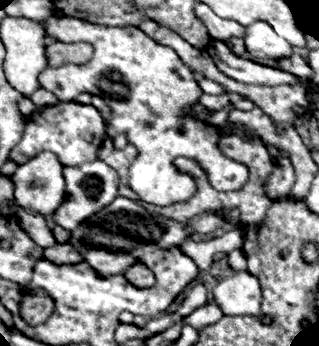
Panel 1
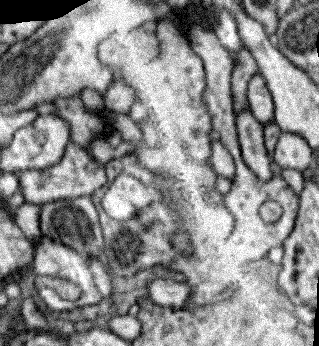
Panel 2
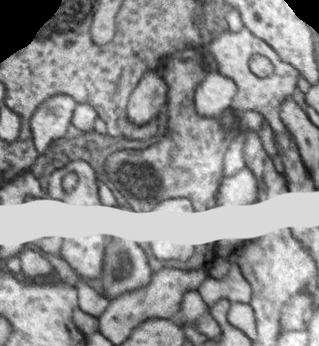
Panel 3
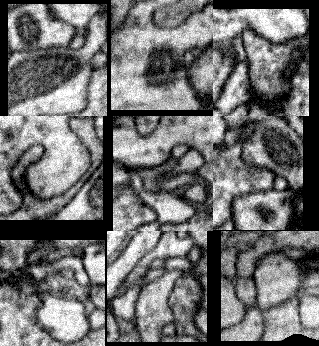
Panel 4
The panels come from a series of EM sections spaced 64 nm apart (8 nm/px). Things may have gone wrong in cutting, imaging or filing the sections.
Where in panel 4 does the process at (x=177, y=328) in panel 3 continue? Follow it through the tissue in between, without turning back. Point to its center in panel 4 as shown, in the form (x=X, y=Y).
(x=263, y=219)

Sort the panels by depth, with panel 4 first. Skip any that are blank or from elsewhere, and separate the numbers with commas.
4, 1, 2, 3

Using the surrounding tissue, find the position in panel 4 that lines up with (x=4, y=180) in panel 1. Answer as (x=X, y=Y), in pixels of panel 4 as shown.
(x=285, y=194)

